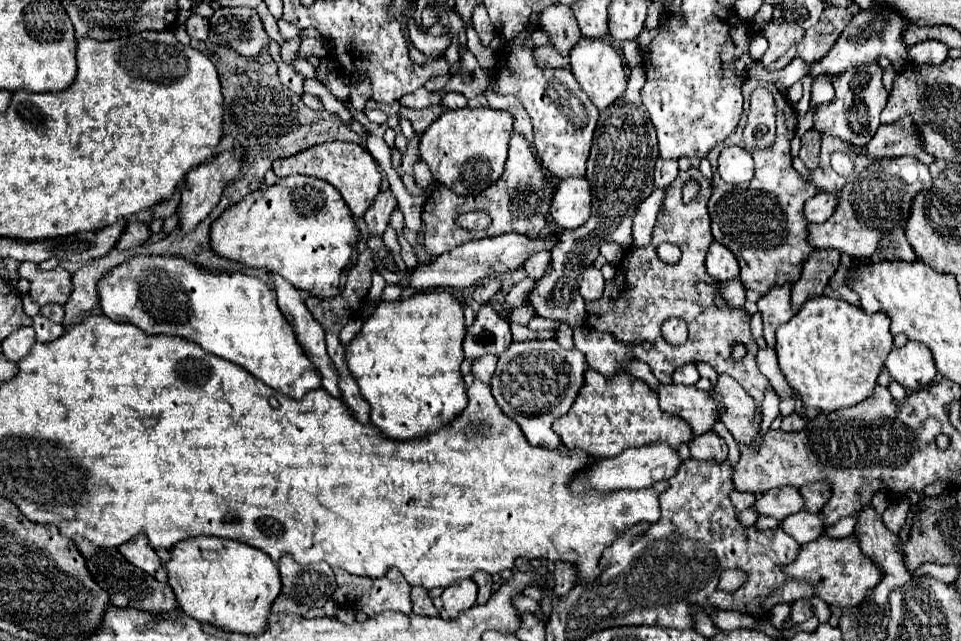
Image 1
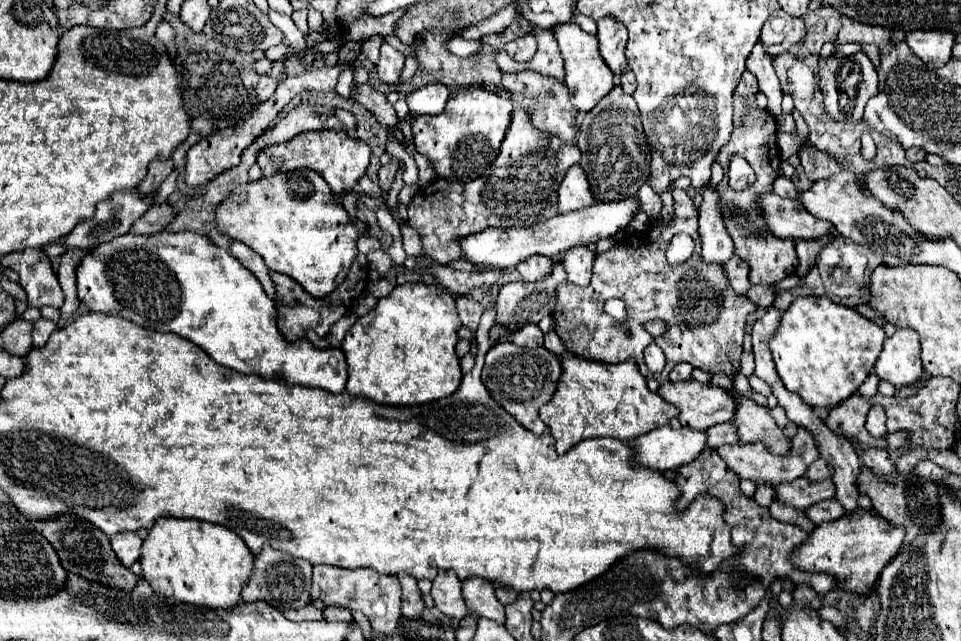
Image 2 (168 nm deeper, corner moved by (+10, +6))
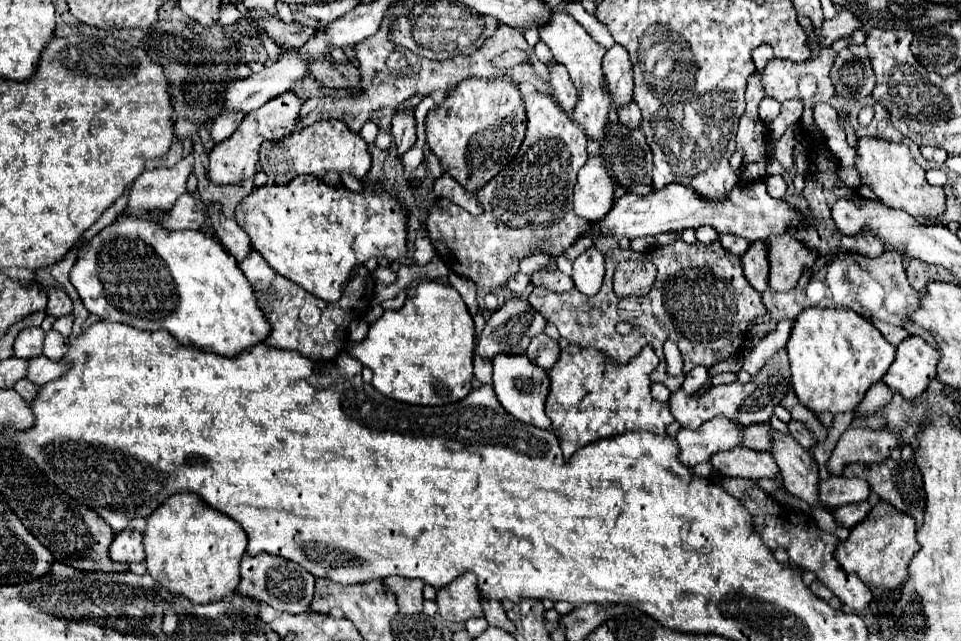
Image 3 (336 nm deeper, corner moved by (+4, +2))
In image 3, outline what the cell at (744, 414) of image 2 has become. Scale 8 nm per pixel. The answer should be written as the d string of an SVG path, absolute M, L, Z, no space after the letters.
M776 431L772 433L772 445L770 453L776 461L776 465L782 471L782 485L792 495L800 497L808 505L820 505L818 503L818 465L812 455L806 451L794 437L788 433Z

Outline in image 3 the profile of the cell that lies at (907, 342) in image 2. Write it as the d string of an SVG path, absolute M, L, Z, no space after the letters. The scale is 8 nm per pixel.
M910 335L908 339L904 339L898 347L896 347L896 359L890 365L890 369L886 371L886 375L882 377L882 381L896 393L900 393L904 399L914 399L920 393L926 391L928 383L936 377L936 361L938 361L938 351L926 343L922 337L918 335Z

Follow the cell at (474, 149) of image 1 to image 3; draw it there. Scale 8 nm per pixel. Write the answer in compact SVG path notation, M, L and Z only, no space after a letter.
M466 79L462 85L456 85L446 95L446 103L440 103L426 117L426 143L430 151L440 159L442 169L456 179L466 191L478 189L494 173L508 163L510 157L518 151L522 137L526 133L526 111L518 87L506 79Z

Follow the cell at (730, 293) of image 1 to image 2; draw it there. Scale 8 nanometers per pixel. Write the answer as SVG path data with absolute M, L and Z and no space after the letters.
M732 257L726 265L724 265L724 273L732 285L732 289L736 293L746 293L750 289L750 281L748 281L748 263L740 257Z

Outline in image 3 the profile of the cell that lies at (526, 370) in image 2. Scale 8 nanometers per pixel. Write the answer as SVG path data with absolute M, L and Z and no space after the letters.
M504 355L492 359L494 363L494 391L502 407L514 415L518 421L538 427L538 429L550 429L550 419L544 413L544 403L550 393L550 375L546 369L532 363L526 355Z

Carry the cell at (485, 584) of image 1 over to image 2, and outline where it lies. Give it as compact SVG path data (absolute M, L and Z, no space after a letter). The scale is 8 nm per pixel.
M466 579L462 583L462 595L476 617L486 617L504 625L504 605L496 599L494 587L486 579Z

